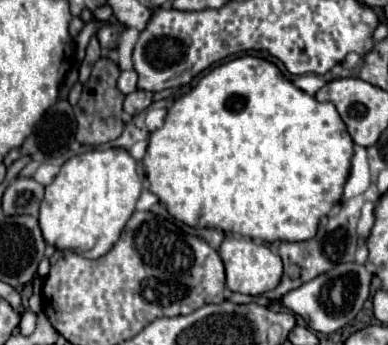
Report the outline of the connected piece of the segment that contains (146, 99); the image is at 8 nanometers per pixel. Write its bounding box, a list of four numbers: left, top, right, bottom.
[124,91,152,115]

